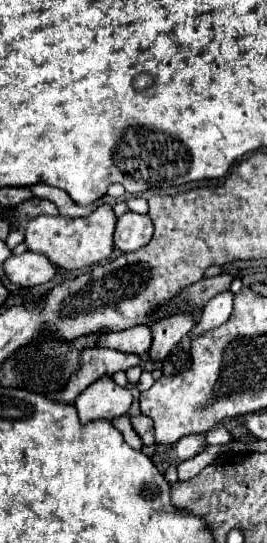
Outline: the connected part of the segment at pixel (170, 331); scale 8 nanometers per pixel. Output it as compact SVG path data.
M171 316L167 320L161 320L159 324L151 326L151 334L153 334L153 342L149 348L149 358L153 362L161 362L169 356L169 352L181 342L183 336L187 336L187 332L195 326L195 318L193 316Z

